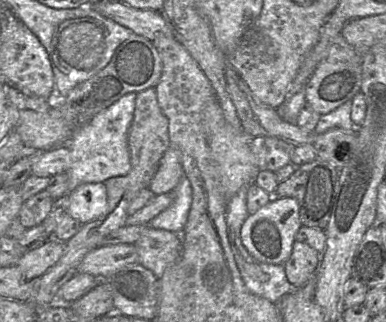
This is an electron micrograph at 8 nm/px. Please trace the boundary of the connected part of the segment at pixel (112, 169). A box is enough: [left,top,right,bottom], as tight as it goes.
[66,92,136,190]

